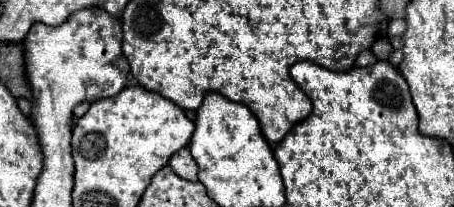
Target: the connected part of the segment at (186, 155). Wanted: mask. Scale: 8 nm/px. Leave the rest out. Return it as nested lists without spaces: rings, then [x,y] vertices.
[[[187,147],[179,149],[179,151],[171,157],[169,167],[171,167],[179,177],[183,177],[183,179],[187,179],[187,181],[197,181],[197,163],[195,163],[195,159],[191,157],[191,153],[189,153]]]

